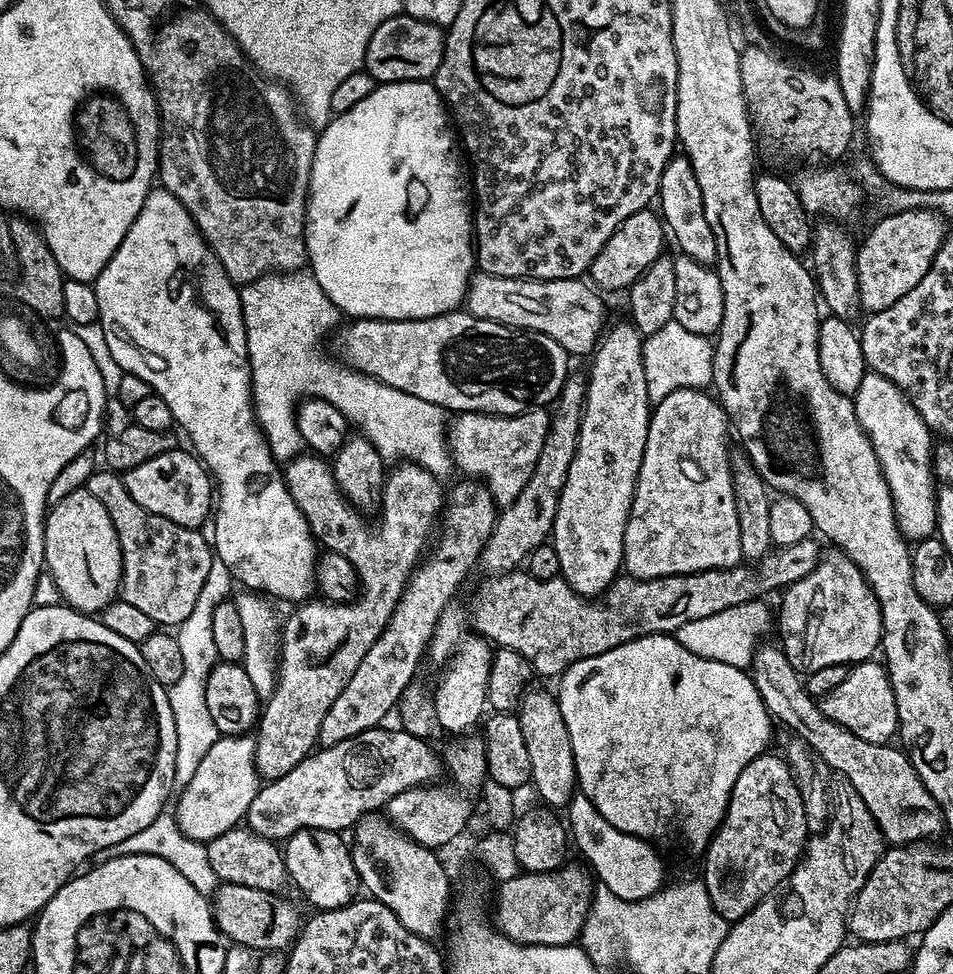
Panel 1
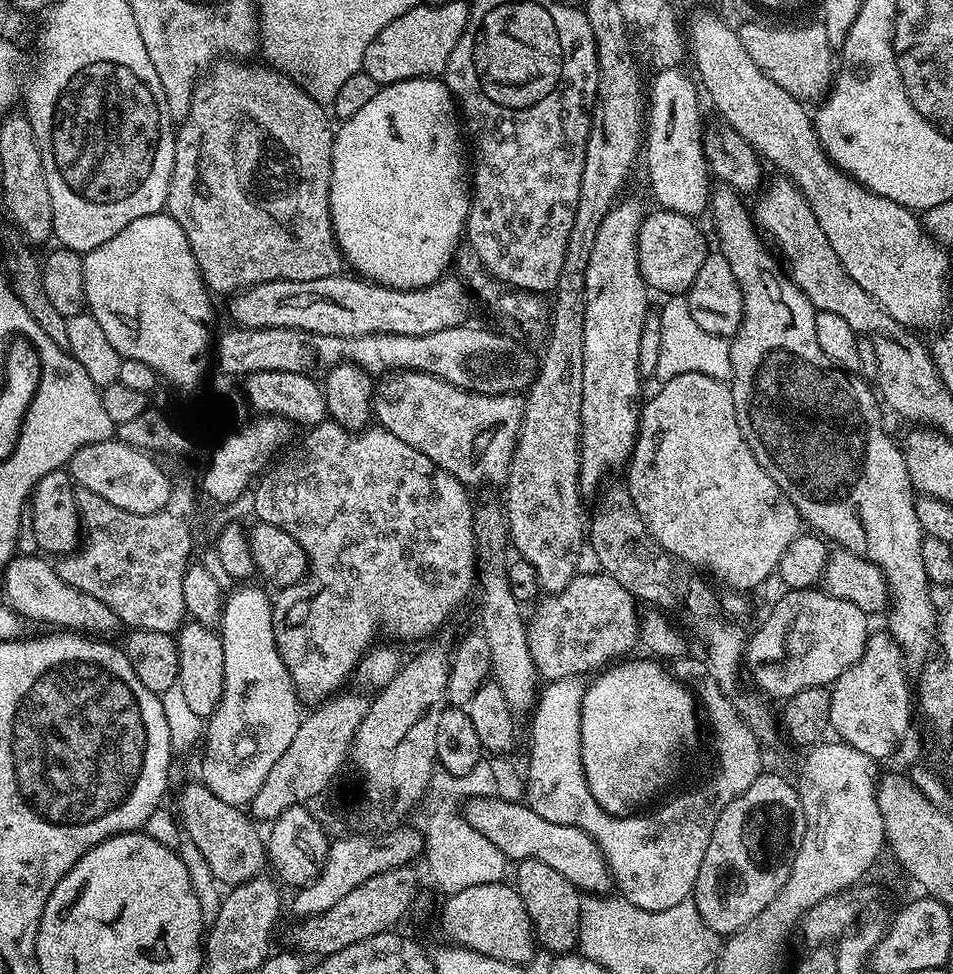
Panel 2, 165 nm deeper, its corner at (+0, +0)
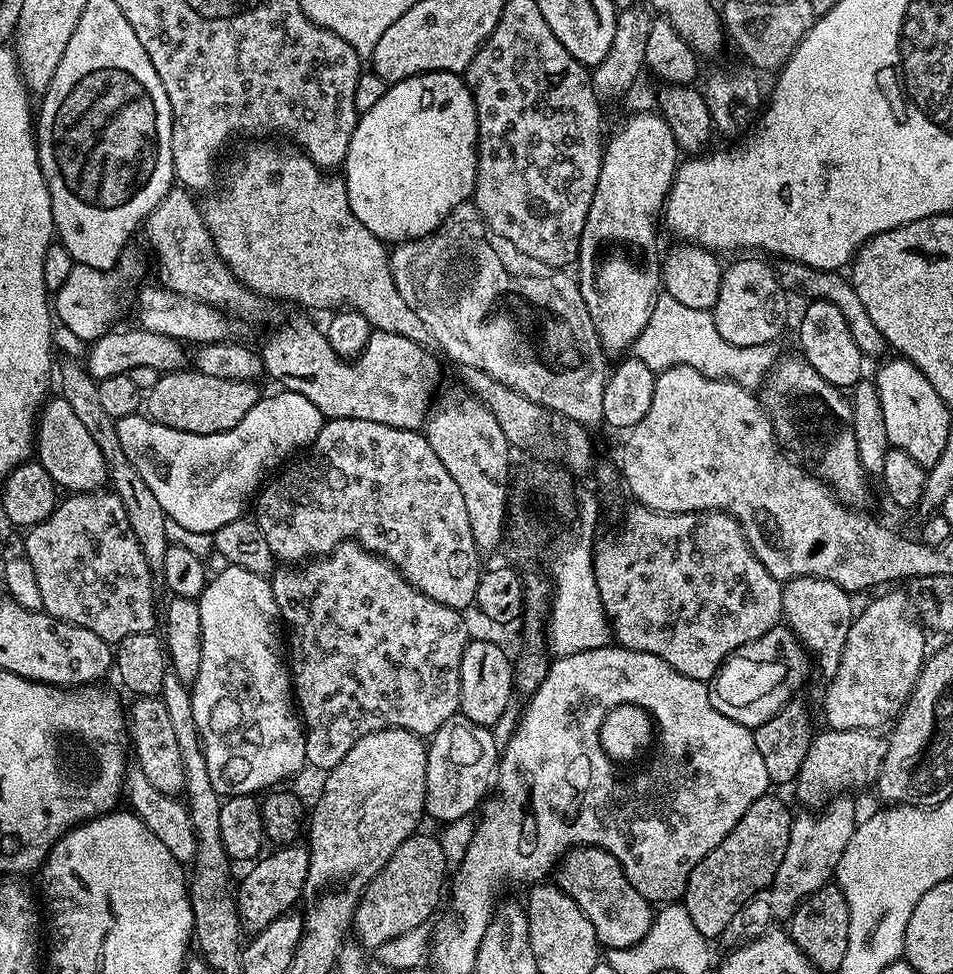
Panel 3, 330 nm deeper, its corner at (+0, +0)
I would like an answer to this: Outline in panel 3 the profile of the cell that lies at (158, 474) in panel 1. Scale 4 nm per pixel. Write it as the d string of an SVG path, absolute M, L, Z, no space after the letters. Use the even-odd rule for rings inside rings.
M62 398L49 399L40 409L34 429L34 456L65 493L98 492L109 483L102 451L74 410L70 410L70 402Z

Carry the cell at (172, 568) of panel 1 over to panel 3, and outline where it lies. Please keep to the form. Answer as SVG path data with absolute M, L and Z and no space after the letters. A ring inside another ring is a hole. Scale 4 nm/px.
M114 491L65 495L57 503L50 518L27 529L23 541L30 566L34 566L34 575L38 577L43 611L59 620L86 626L86 630L94 630L98 638L109 642L119 642L130 634L151 632L157 627L156 588L152 585L154 573L143 556L142 546L139 545L134 530L131 529L126 507Z

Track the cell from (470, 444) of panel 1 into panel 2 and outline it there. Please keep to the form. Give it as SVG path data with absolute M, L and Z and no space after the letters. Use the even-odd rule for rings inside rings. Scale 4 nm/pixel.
M396 370L384 379L388 378L389 380L384 380L381 384L379 381L372 402L374 420L379 427L394 434L394 438L402 438L406 446L414 446L422 454L426 454L430 462L446 470L462 485L497 484L500 486L507 481L524 417L523 395L507 392L491 396L481 392L466 392L434 374L415 370Z

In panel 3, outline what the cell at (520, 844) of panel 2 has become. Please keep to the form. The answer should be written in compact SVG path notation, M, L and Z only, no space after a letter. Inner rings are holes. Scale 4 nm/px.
M572 848L560 861L554 880L567 896L574 898L582 914L590 918L590 926L594 926L594 934L605 949L629 948L646 938L652 925L653 905L634 890L614 854L601 848Z

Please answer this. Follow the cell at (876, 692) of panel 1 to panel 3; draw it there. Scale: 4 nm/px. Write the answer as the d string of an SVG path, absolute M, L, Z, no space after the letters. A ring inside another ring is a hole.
M888 592L870 601L864 613L853 619L838 670L827 681L825 725L838 730L880 730L883 724L891 725L904 711L924 668L923 631L921 621L914 615L913 601L908 601L906 593Z

